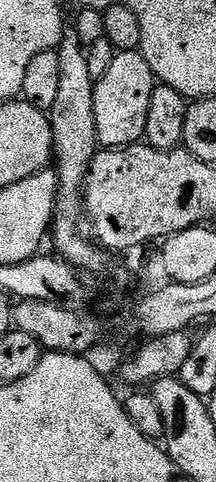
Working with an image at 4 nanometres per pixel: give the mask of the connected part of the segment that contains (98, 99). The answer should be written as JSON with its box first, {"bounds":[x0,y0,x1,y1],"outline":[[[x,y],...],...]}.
{"bounds":[94,51,158,149],"outline":[[[140,51],[117,52],[110,70],[96,81],[94,90],[94,122],[96,143],[101,149],[127,148],[144,140],[146,114],[150,114],[150,94],[154,94],[158,81],[150,70],[150,62]]]}

